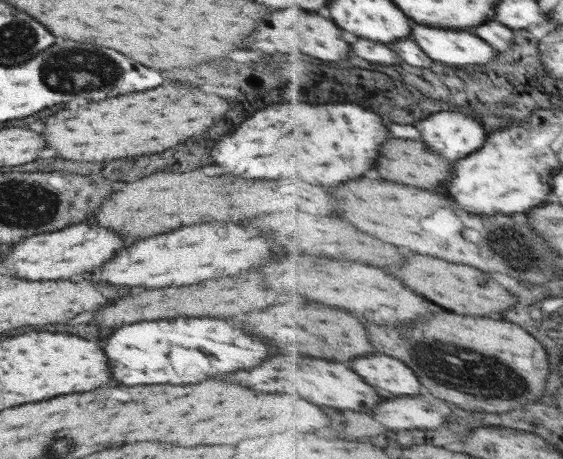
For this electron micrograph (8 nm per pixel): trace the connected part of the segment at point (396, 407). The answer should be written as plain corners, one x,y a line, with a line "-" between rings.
394,397
366,413
388,429
436,429
452,411
446,403
434,409
418,397

